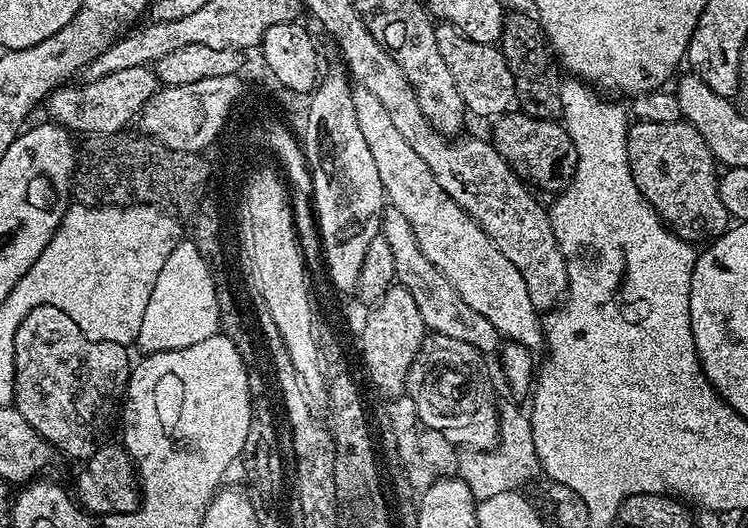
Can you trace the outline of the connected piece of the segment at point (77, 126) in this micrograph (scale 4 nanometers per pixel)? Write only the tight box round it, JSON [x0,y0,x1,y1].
[47,66,158,136]

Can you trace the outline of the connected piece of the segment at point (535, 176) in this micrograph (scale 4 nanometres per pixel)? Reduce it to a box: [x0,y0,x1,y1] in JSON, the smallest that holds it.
[490,110,576,194]

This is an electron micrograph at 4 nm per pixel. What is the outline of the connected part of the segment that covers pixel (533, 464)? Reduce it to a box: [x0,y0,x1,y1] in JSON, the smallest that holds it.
[459,403,541,501]

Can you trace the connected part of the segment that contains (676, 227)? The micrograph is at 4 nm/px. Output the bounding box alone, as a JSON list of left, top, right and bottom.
[626,119,730,246]

